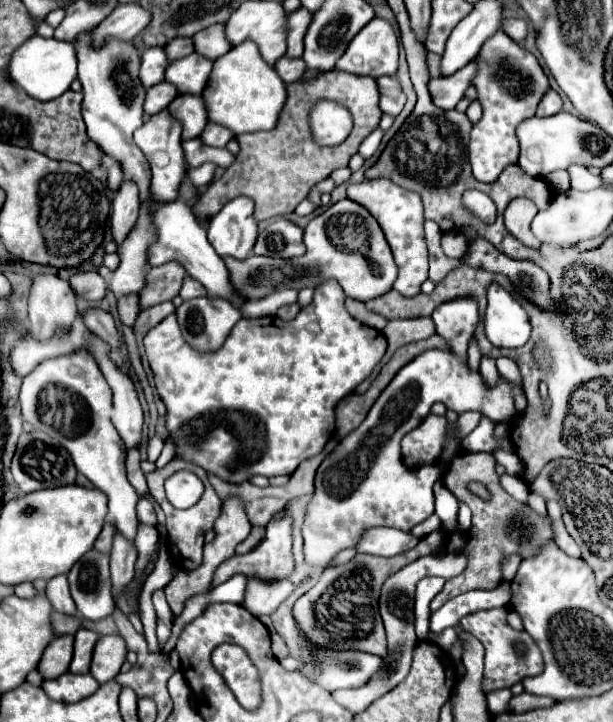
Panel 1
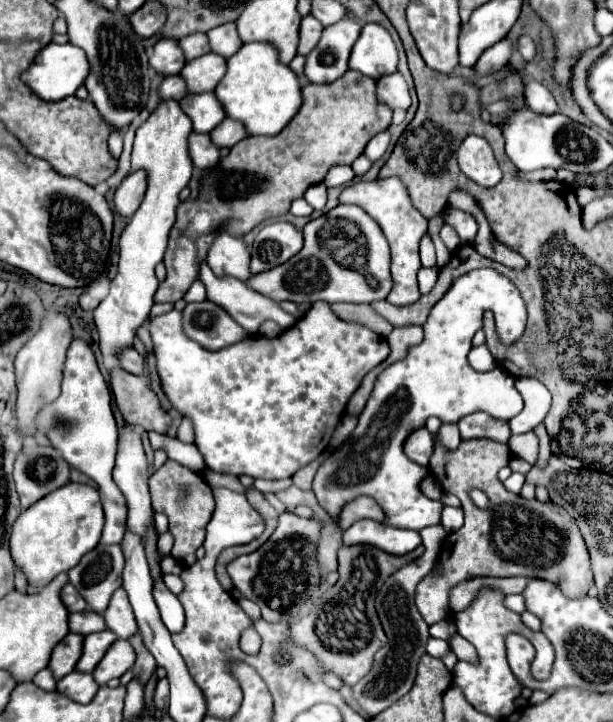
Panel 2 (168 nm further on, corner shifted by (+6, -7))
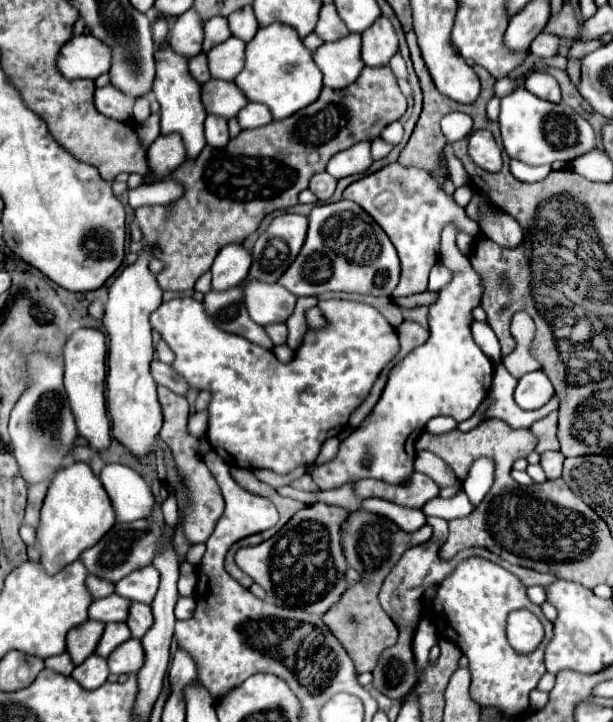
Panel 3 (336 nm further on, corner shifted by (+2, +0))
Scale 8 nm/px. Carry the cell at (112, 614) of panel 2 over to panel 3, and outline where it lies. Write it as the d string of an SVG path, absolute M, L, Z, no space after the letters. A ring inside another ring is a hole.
M133 601L131 603L131 609L129 609L129 617L127 617L127 625L133 633L135 639L141 639L149 627L153 625L153 613L151 613L151 607L145 605L145 603L137 603Z

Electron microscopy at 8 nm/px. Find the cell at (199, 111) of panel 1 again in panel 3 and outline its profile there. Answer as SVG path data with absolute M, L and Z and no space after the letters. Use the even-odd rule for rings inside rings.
M211 79L203 85L203 105L207 113L219 115L219 117L235 117L249 99L241 89L237 89L235 81L221 81L221 79Z

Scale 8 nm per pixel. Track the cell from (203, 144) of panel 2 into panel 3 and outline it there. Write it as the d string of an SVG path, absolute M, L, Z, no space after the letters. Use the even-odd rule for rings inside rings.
M207 115L205 119L205 137L211 147L225 147L229 141L229 127L225 117Z

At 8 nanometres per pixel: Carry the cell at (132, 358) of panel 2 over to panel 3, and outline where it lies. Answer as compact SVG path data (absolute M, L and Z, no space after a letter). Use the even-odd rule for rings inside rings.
M155 359L155 363L151 363L151 371L153 371L153 379L159 385L165 385L167 389L171 389L177 395L187 395L189 393L189 383L181 375L177 375L171 369L171 365L165 365L165 363Z

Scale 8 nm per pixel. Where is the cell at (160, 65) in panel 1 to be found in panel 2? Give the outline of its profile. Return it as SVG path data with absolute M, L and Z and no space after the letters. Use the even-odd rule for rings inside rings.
M159 40L153 46L153 52L149 56L149 66L155 74L161 76L173 76L177 74L185 64L183 52L177 46L177 40Z

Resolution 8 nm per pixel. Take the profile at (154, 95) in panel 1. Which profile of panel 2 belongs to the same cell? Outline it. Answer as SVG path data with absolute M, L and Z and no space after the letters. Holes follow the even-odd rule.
M167 76L161 84L159 84L159 100L165 102L165 100L181 100L185 94L187 94L187 88L185 88L185 80L181 76Z

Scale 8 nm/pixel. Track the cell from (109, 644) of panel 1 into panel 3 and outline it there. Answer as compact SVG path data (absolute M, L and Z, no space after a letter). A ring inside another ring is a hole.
M129 639L125 645L119 645L109 657L109 671L115 675L137 673L145 663L145 651L139 639Z

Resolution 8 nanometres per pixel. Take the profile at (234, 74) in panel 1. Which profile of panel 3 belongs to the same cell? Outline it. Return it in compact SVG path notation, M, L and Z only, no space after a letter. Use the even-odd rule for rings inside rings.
M281 23L261 27L247 43L245 69L235 77L235 81L249 101L267 105L275 121L289 117L305 105L311 105L323 87L321 71L313 61L313 51L305 49L303 39L297 37L293 27Z

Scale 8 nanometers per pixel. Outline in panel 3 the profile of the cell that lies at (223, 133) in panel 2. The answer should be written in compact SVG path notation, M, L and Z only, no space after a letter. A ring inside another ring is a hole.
M249 103L247 107L243 107L239 111L237 117L239 117L241 129L255 129L255 127L261 127L261 125L267 125L273 121L269 107L261 105L261 103Z

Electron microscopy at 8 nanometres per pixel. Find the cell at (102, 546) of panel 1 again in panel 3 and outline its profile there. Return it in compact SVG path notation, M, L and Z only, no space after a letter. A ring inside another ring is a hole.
M111 463L103 467L99 477L115 505L117 523L145 519L149 513L153 513L157 497L151 485L137 471L119 463Z

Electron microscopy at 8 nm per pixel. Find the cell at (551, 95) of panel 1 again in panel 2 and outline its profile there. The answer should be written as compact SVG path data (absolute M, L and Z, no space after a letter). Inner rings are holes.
M527 80L527 84L525 84L525 102L527 102L527 108L537 112L537 114L555 114L557 112L555 98L537 80Z

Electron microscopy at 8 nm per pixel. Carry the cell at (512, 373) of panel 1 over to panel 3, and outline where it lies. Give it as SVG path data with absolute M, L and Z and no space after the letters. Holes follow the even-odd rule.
M547 451L541 455L541 467L545 469L549 479L557 479L561 477L561 469L563 469L563 455L559 451Z

